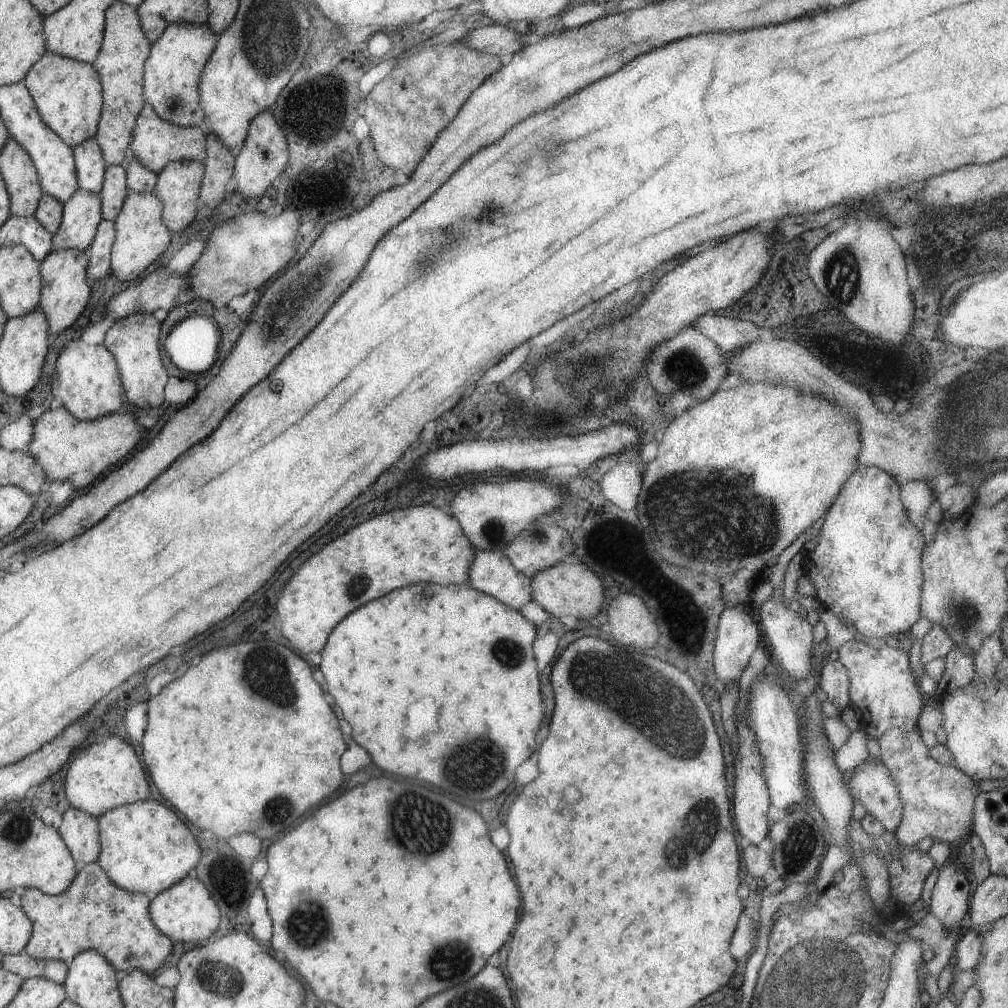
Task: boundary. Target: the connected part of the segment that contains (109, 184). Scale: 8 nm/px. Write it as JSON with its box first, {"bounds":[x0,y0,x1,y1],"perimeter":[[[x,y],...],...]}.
{"bounds":[99,165,129,221],"perimeter":[[[108,165],[103,187],[99,192],[103,218],[115,221],[129,194],[127,170],[122,165]]]}

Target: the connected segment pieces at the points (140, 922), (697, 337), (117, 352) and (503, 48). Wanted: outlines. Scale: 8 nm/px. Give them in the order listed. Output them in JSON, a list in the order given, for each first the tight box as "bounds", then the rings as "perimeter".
[{"bounds":[3,863,174,985],"perimeter":[[[98,863],[86,864],[86,866],[84,866],[84,868],[82,868],[82,870],[80,870],[80,872],[78,872],[77,875],[74,877],[74,880],[72,880],[72,884],[70,884],[70,886],[64,892],[62,892],[62,894],[47,895],[40,889],[26,889],[26,892],[24,892],[24,895],[21,897],[21,907],[22,910],[26,913],[26,916],[28,916],[28,918],[31,920],[31,923],[33,924],[33,933],[31,934],[28,944],[25,946],[24,952],[17,955],[3,955],[3,968],[7,971],[13,972],[14,974],[17,974],[18,976],[21,976],[24,981],[26,979],[31,979],[34,977],[42,977],[51,980],[56,984],[63,985],[69,971],[68,964],[73,961],[73,958],[78,953],[95,950],[96,952],[99,952],[102,956],[104,956],[104,958],[115,968],[116,971],[125,970],[129,972],[138,969],[149,974],[152,972],[156,972],[156,970],[158,970],[158,968],[160,968],[160,966],[163,966],[164,962],[166,962],[167,956],[171,954],[172,948],[174,948],[174,942],[169,936],[166,936],[163,932],[160,932],[160,930],[158,930],[158,927],[153,923],[149,909],[151,899],[152,897],[148,894],[131,893],[130,891],[116,886],[111,881],[111,878],[106,874],[106,872],[102,870],[101,865],[99,865]]]},{"bounds":[645,325,728,402],"perimeter":[[[692,325],[683,328],[672,338],[658,343],[647,356],[645,370],[652,386],[659,393],[673,396],[682,391],[694,389],[694,394],[700,402],[718,390],[720,381],[725,381],[728,376],[723,350]]]},{"bounds":[103,313,170,409],"perimeter":[[[134,313],[114,321],[105,334],[103,345],[118,363],[125,387],[124,398],[138,408],[153,409],[165,402],[165,386],[170,376],[160,356],[160,326],[152,313]]]},{"bounds":[461,23,524,56],"perimeter":[[[494,23],[471,30],[461,42],[468,48],[487,55],[506,56],[524,47],[518,40],[518,34],[520,32],[509,29],[507,25]]]}]

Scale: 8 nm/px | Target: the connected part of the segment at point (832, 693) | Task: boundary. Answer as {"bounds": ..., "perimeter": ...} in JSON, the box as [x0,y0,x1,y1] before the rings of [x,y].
{"bounds":[817,660,851,713],"perimeter":[[[828,660],[822,668],[817,668],[821,672],[821,683],[828,700],[840,713],[851,705],[850,698],[850,677],[849,670],[839,660]]]}

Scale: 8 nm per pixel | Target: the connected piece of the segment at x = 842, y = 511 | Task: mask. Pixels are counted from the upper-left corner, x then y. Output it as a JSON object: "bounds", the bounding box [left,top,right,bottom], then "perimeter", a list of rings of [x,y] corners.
{"bounds":[803,465,925,639],"perimeter":[[[860,465],[856,472],[845,482],[843,489],[838,493],[838,498],[834,504],[827,510],[824,516],[824,522],[819,531],[819,540],[813,551],[806,551],[803,562],[803,571],[815,588],[815,598],[819,600],[823,608],[829,608],[838,619],[844,618],[846,622],[852,624],[852,629],[862,633],[865,637],[877,637],[878,639],[887,639],[888,637],[901,637],[904,634],[911,633],[912,626],[920,618],[921,593],[923,592],[924,578],[922,573],[922,549],[925,546],[922,529],[912,524],[908,511],[904,508],[901,499],[900,483],[890,476],[886,471],[878,467],[863,467]]]}

